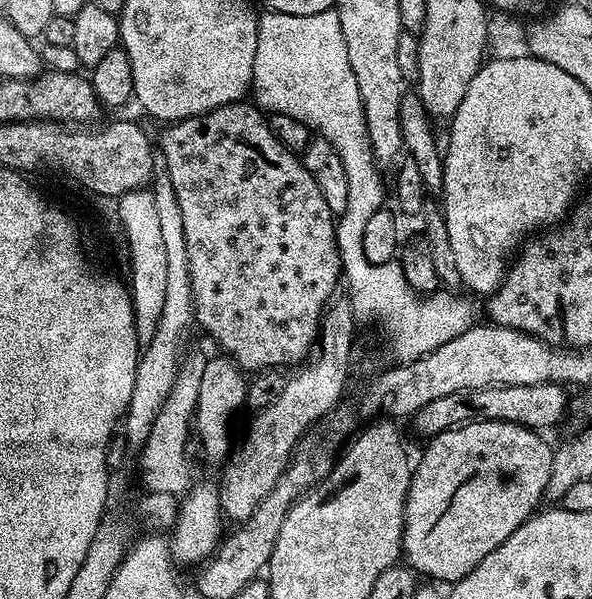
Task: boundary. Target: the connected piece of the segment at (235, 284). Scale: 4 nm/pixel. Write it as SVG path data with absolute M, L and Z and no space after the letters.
M250 101L213 108L213 112L170 123L164 130L167 130L163 134L163 158L167 161L165 172L172 180L177 204L181 207L181 228L184 232L185 252L189 258L189 284L198 329L203 329L223 349L220 351L244 372L262 372L272 368L284 368L283 366L294 367L302 363L316 345L323 311L326 310L328 302L336 297L335 285L338 282L340 285L341 282L339 250L335 246L336 219L329 212L329 204L325 204L325 196L321 196L321 188L313 184L313 176L309 176L297 155L286 150L281 140L273 136L273 132L267 127L264 111Z

